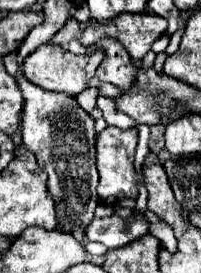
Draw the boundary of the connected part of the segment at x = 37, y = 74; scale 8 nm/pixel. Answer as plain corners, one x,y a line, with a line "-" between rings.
40,45
34,53
30,53
24,61
24,75
34,85
48,89
48,91
66,91
70,95
78,95
88,87
88,81
94,77
100,61
104,59
104,53
98,51
94,55
72,55
70,51
62,49
60,45

